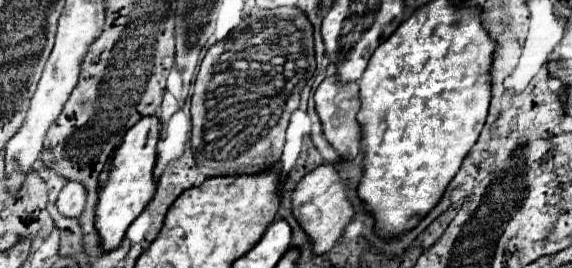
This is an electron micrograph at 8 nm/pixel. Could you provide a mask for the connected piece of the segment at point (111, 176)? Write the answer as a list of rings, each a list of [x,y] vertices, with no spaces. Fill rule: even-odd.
[[[155,116],[141,118],[129,132],[123,136],[121,146],[105,164],[99,178],[99,202],[95,208],[95,228],[101,238],[101,248],[105,252],[115,250],[131,226],[131,222],[145,210],[149,200],[155,194],[153,168],[157,160],[157,140],[159,140],[159,120]]]

